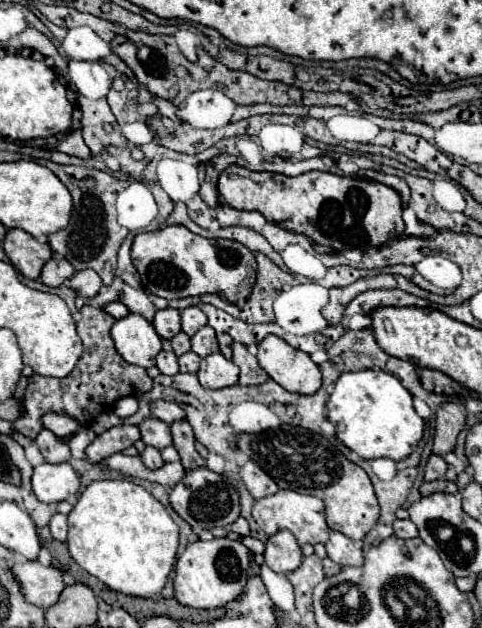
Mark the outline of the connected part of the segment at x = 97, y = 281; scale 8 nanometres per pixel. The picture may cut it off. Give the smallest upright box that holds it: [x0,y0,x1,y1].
[70,269,102,297]

